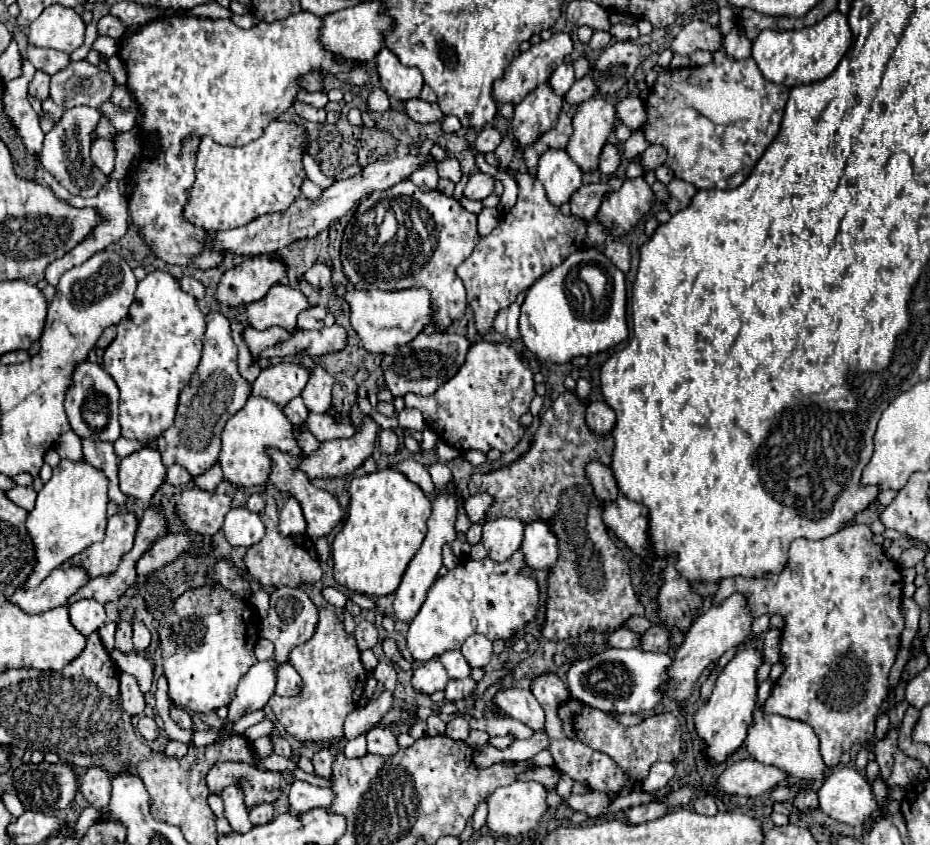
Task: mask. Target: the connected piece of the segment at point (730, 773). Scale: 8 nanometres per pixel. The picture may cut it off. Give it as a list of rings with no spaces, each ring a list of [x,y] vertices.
[[[745,759],[745,761],[733,763],[729,769],[721,773],[719,789],[729,795],[757,797],[773,791],[785,779],[787,779],[785,771],[773,765],[759,763],[755,759]]]

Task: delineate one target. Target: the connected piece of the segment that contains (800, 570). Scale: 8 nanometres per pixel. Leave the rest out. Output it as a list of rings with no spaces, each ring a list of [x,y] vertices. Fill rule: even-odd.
[[[855,523],[855,525],[849,525],[849,527],[841,529],[841,531],[837,531],[835,535],[825,537],[825,539],[819,539],[819,541],[795,539],[791,543],[791,549],[789,549],[789,561],[787,561],[785,569],[779,575],[765,575],[761,579],[749,579],[749,577],[729,577],[729,579],[723,579],[719,583],[719,589],[717,589],[715,597],[713,597],[713,605],[721,605],[721,601],[725,601],[725,597],[731,597],[733,593],[745,593],[745,597],[749,597],[749,611],[779,613],[783,617],[785,627],[781,631],[781,657],[783,657],[781,661],[785,665],[785,671],[777,679],[773,691],[771,691],[771,695],[769,695],[769,699],[765,703],[765,711],[809,723],[815,729],[817,737],[821,739],[821,757],[823,757],[823,763],[827,765],[827,769],[833,769],[839,763],[843,751],[849,751],[855,743],[865,743],[873,735],[875,717],[879,713],[881,703],[887,697],[887,677],[889,677],[891,667],[895,665],[895,657],[899,653],[899,639],[901,639],[901,633],[905,629],[905,615],[903,615],[903,609],[901,609],[903,575],[901,575],[899,565],[895,561],[891,561],[883,553],[883,547],[881,545],[873,543],[873,531],[871,531],[869,525],[857,525]]]

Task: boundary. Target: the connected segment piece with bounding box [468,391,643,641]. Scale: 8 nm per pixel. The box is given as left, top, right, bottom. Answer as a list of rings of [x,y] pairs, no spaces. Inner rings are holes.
[[[565,391],[565,393],[561,393],[561,395],[553,401],[553,405],[543,413],[541,425],[539,425],[539,429],[537,429],[537,433],[535,433],[535,437],[533,437],[533,443],[531,443],[529,451],[527,451],[525,455],[521,455],[521,457],[519,457],[517,461],[513,461],[511,465],[499,467],[499,469],[495,469],[495,471],[489,471],[489,473],[473,473],[468,484],[471,495],[475,495],[475,493],[487,493],[487,495],[493,497],[493,503],[491,503],[491,507],[489,507],[489,511],[487,511],[487,521],[491,521],[493,517],[515,517],[515,519],[519,519],[519,521],[523,521],[523,523],[529,523],[529,521],[545,521],[545,523],[549,523],[549,527],[553,529],[553,535],[559,539],[559,561],[555,563],[555,567],[551,569],[549,579],[547,579],[549,583],[547,583],[545,621],[543,621],[543,625],[541,625],[541,629],[539,629],[541,635],[543,635],[545,639],[549,639],[549,641],[561,641],[561,639],[567,639],[567,637],[577,637],[577,635],[581,635],[581,633],[585,633],[585,631],[589,631],[589,629],[593,629],[593,631],[617,629],[617,627],[621,627],[627,619],[631,619],[631,617],[635,617],[635,615],[643,615],[643,605],[641,605],[641,601],[637,599],[637,595],[633,593],[633,587],[631,587],[629,565],[627,565],[627,561],[623,559],[623,553],[615,547],[615,543],[611,541],[611,537],[609,537],[609,533],[607,533],[607,527],[605,527],[605,523],[603,523],[603,519],[601,519],[601,503],[599,503],[599,499],[593,495],[591,483],[589,483],[589,479],[585,477],[585,471],[583,471],[585,463],[587,463],[587,461],[593,461],[593,459],[597,459],[597,461],[601,461],[603,465],[609,467],[609,465],[611,465],[613,447],[615,447],[615,441],[613,441],[611,435],[607,435],[607,437],[595,435],[595,433],[585,425],[585,407],[579,403],[579,399],[575,397],[575,393]]]

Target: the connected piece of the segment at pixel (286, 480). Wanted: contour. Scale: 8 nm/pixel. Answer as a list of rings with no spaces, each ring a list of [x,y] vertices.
[[[269,449],[267,451],[269,457],[273,459],[273,471],[271,471],[271,477],[269,477],[269,483],[275,485],[279,491],[287,491],[289,495],[297,497],[297,501],[301,503],[301,509],[303,509],[303,515],[305,515],[305,521],[307,521],[307,535],[317,541],[319,537],[327,537],[343,519],[345,519],[345,509],[341,507],[341,503],[335,499],[335,495],[331,495],[329,491],[325,489],[319,489],[315,487],[305,473],[301,473],[297,469],[297,463],[301,461],[301,457],[291,457],[287,453],[281,453],[281,451],[275,451],[275,449]]]

